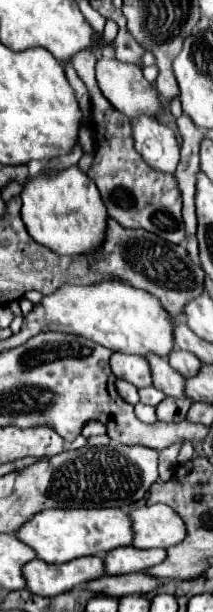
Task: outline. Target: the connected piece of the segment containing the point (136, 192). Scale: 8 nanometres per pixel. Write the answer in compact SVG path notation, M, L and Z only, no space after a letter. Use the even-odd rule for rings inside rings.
M83 52L73 58L73 68L89 88L93 104L93 120L95 120L97 156L91 168L87 170L87 176L97 184L109 218L115 218L119 224L127 228L143 228L147 232L161 236L163 240L179 244L185 238L185 230L181 218L181 192L177 186L177 178L173 174L161 174L151 166L147 166L147 162L135 150L129 118L119 110L115 110L97 86L95 62L97 58L91 52L89 54Z

